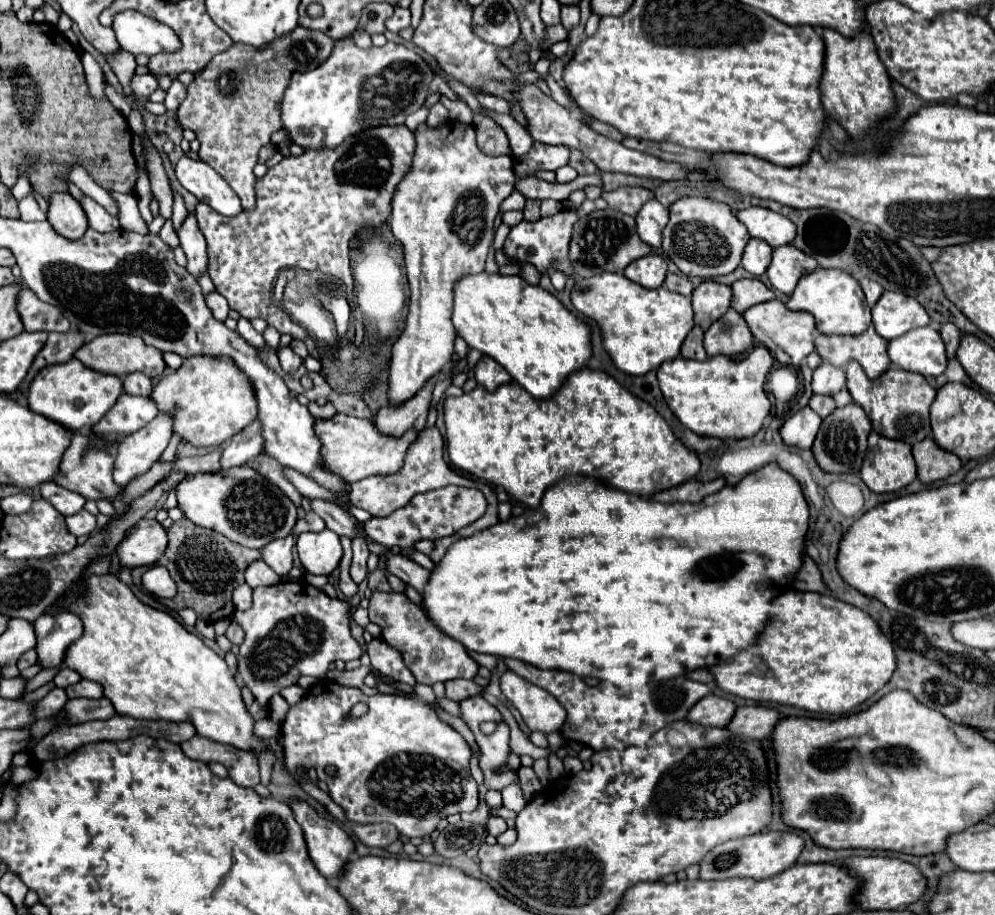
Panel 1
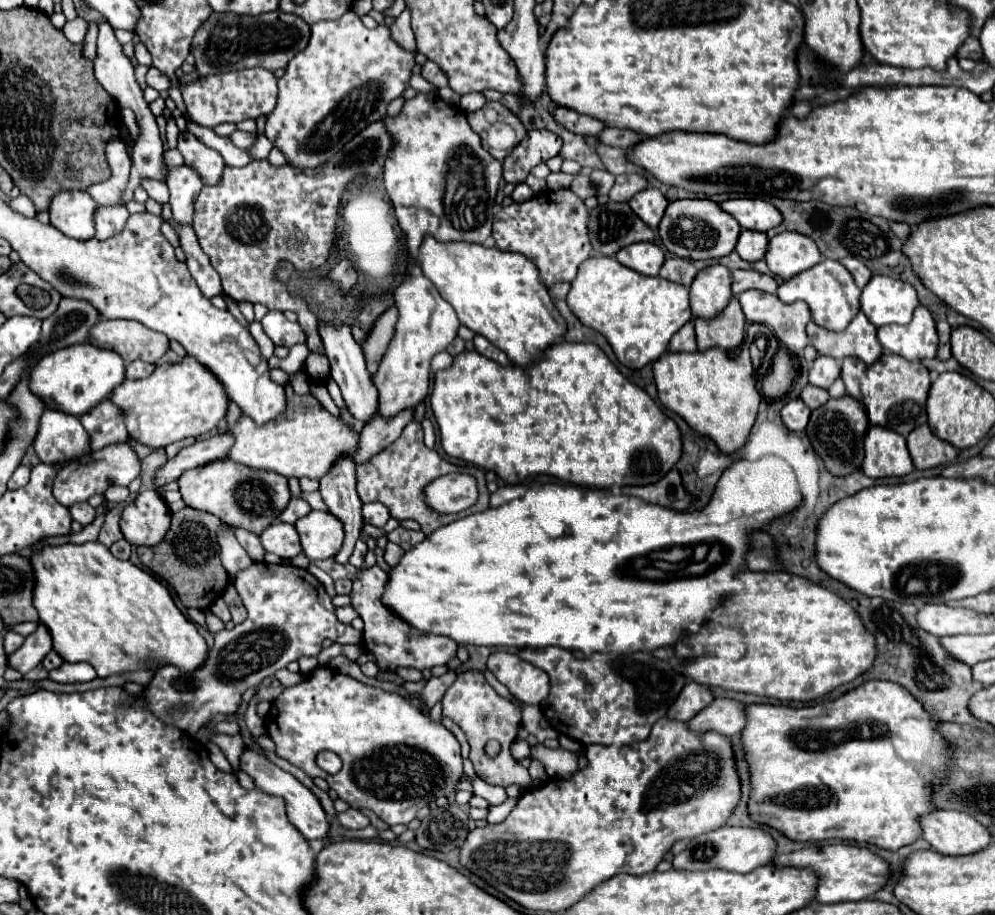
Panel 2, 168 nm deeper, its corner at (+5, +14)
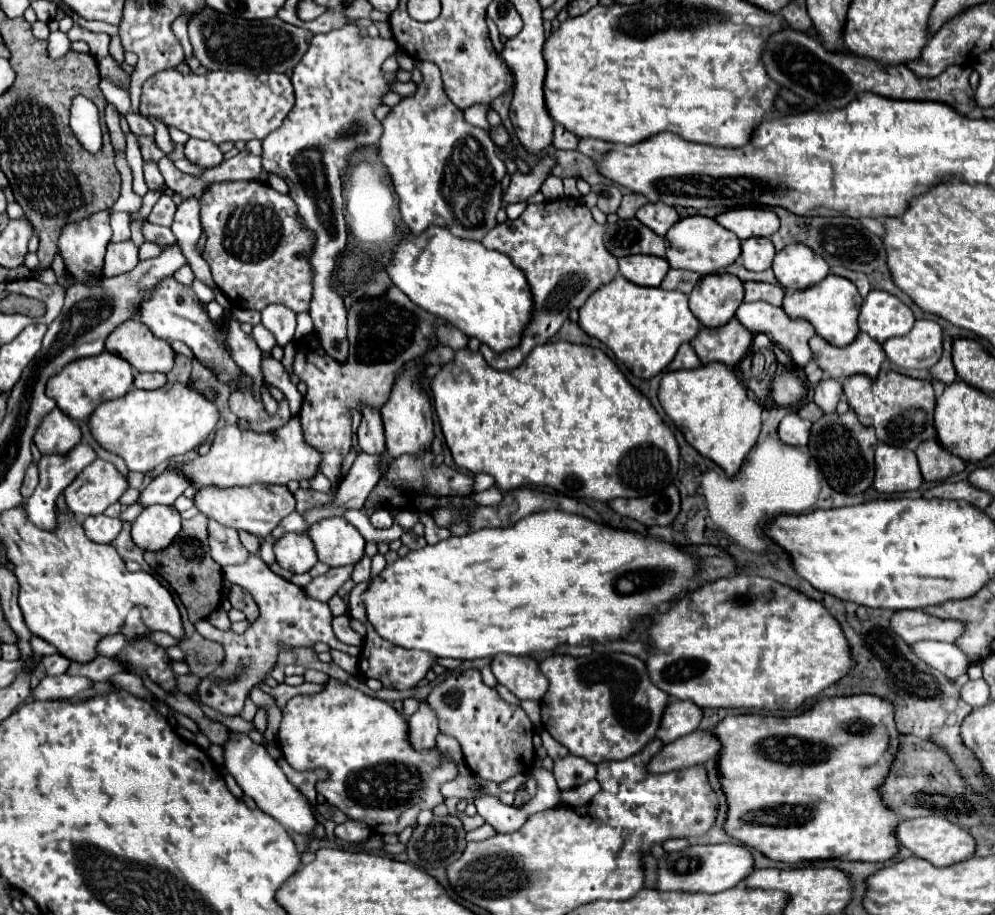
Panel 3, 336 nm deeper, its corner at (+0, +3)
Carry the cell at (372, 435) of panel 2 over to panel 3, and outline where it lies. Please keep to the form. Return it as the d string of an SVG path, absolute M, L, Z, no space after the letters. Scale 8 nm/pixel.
M360 452L360 456L356 458L352 468L340 482L332 504L328 504L328 508L310 508L308 512L302 514L306 524L312 526L324 518L342 516L346 510L364 508L364 500L368 498L368 492L372 492L372 488L380 480L380 470L378 470L380 460L382 456L368 456Z

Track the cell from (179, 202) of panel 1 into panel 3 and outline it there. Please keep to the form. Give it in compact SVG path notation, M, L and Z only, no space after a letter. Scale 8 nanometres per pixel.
M106 56L106 58L98 60L98 68L100 68L100 74L102 76L108 76L114 82L120 82L120 84L128 86L128 74L120 68L120 64L112 56Z

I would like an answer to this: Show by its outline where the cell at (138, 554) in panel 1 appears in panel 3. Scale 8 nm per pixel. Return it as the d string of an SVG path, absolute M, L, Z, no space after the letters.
M148 506L132 524L132 540L144 550L162 550L180 532L180 512L174 506Z

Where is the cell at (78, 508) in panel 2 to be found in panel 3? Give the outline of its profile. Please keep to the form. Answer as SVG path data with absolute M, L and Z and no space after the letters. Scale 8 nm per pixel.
M104 514L98 516L88 516L82 522L86 536L94 542L102 542L102 544L110 544L122 530L122 520L120 518L108 518Z

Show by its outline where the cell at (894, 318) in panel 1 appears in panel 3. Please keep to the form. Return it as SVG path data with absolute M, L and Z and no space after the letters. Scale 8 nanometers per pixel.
M870 290L862 302L858 326L880 344L888 338L904 336L908 330L912 330L912 324L912 310L888 292Z

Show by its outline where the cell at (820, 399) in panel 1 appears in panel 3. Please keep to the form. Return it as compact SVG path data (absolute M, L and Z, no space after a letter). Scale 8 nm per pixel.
M808 402L808 404L804 404L804 406L798 410L798 416L804 418L804 420L810 420L810 422L816 422L816 420L822 416L822 410L820 410L814 402Z

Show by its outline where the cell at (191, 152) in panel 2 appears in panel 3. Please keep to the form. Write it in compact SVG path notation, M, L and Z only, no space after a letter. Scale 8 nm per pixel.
M190 138L186 142L186 158L200 166L218 166L222 162L222 152L216 144L208 140Z

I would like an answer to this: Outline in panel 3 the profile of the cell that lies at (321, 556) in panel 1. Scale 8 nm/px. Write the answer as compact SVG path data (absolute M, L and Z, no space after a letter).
M326 518L310 526L308 536L316 546L320 562L328 566L356 564L364 556L364 536L344 518Z

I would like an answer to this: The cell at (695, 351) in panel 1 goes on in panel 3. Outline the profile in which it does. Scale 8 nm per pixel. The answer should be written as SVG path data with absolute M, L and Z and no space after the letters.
M682 344L668 368L670 370L682 370L682 368L696 368L696 366L700 366L700 358L696 356L696 352L692 350L690 344Z

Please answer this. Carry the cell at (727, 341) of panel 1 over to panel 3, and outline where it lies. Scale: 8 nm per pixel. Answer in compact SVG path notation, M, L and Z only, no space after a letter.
M732 318L720 328L700 328L696 338L690 342L702 364L722 362L726 366L736 366L752 344L752 334Z

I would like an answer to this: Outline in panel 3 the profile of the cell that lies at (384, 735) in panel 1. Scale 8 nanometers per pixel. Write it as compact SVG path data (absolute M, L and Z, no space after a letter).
M330 678L322 692L294 696L282 710L282 722L278 732L278 742L286 762L296 772L306 772L314 768L326 768L328 778L316 784L318 794L322 794L332 806L342 810L348 818L364 822L374 834L400 834L406 826L416 824L420 810L432 810L436 804L444 802L440 786L456 778L456 766L452 762L440 762L438 750L416 752L408 744L408 726L400 712L396 712L388 702L370 698L364 692Z

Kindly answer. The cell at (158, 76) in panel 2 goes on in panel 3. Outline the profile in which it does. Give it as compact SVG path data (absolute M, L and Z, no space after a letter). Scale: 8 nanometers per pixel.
M164 70L156 76L148 78L142 86L140 96L140 116L154 118L156 122L162 122L164 126L178 128L186 132L192 138L212 140L214 144L222 142L238 142L238 140L262 140L272 130L276 130L286 114L292 110L294 104L294 88L286 74L264 74L254 76L250 72L206 72L202 76L198 74L180 74L176 70Z

